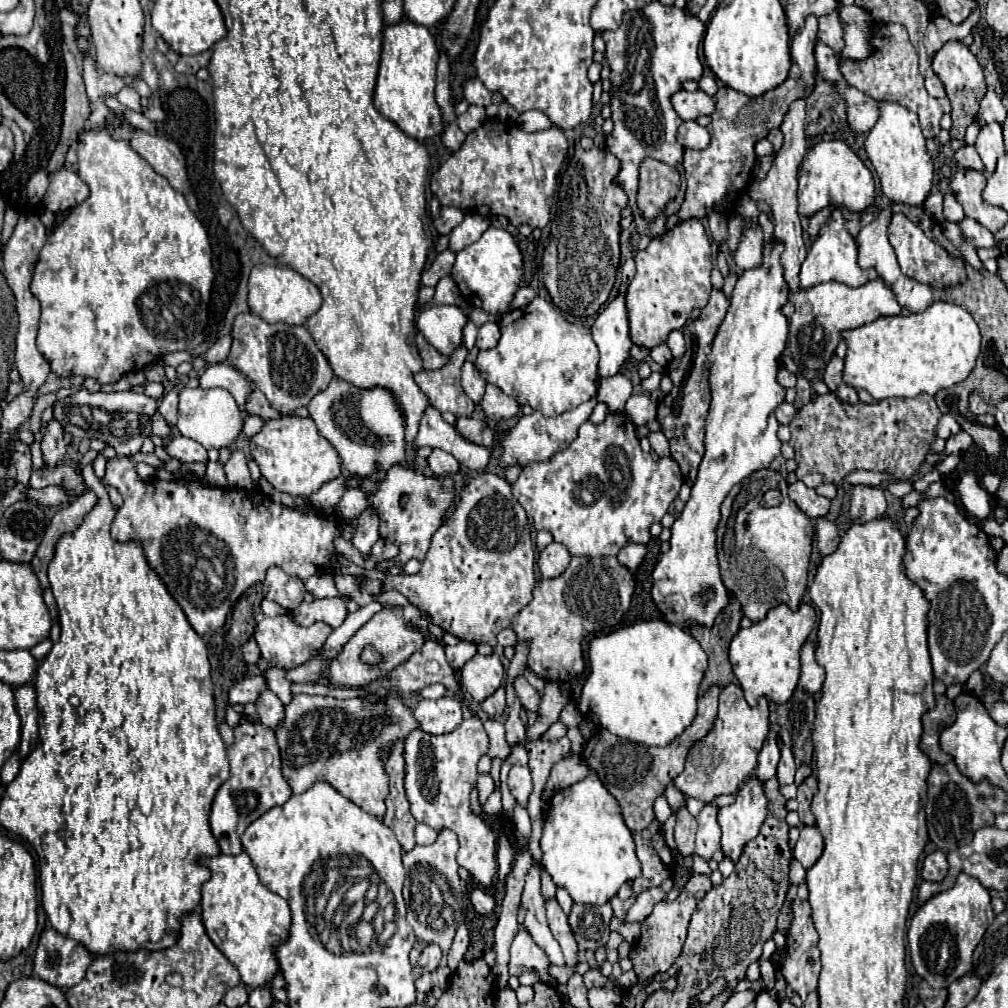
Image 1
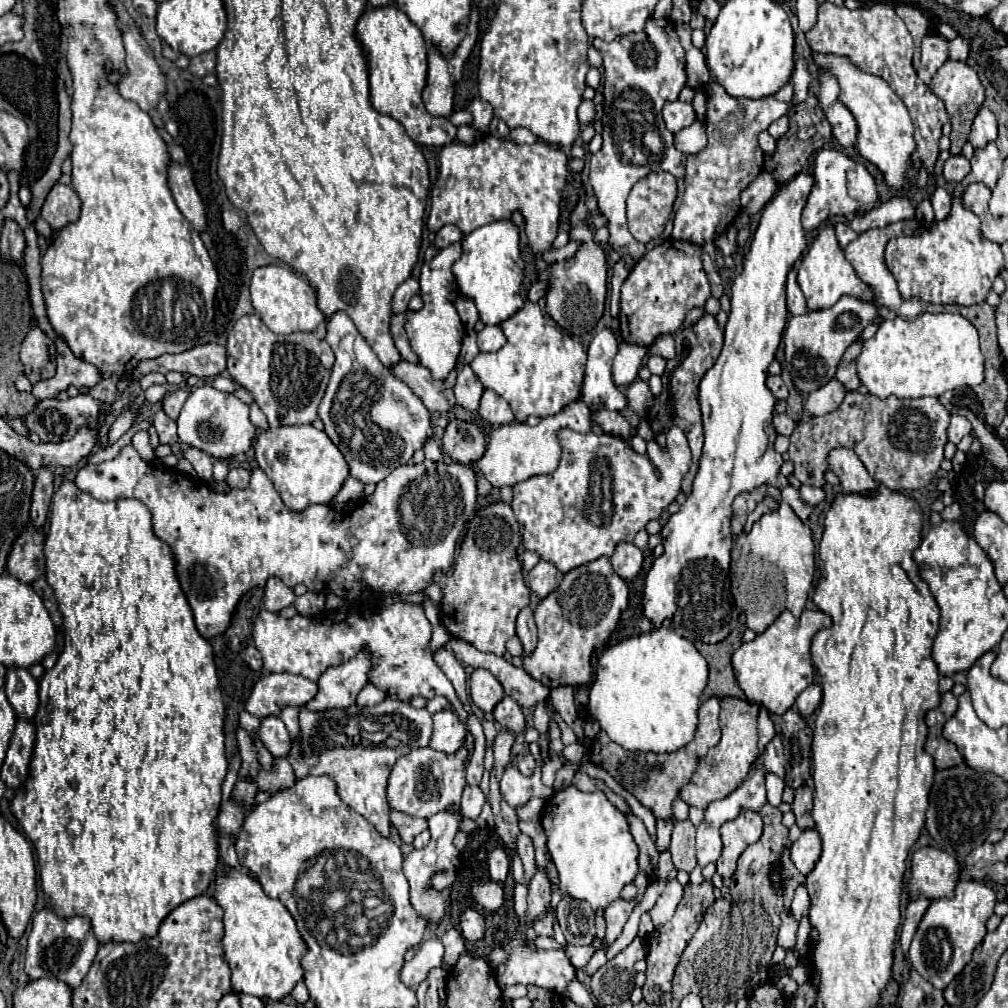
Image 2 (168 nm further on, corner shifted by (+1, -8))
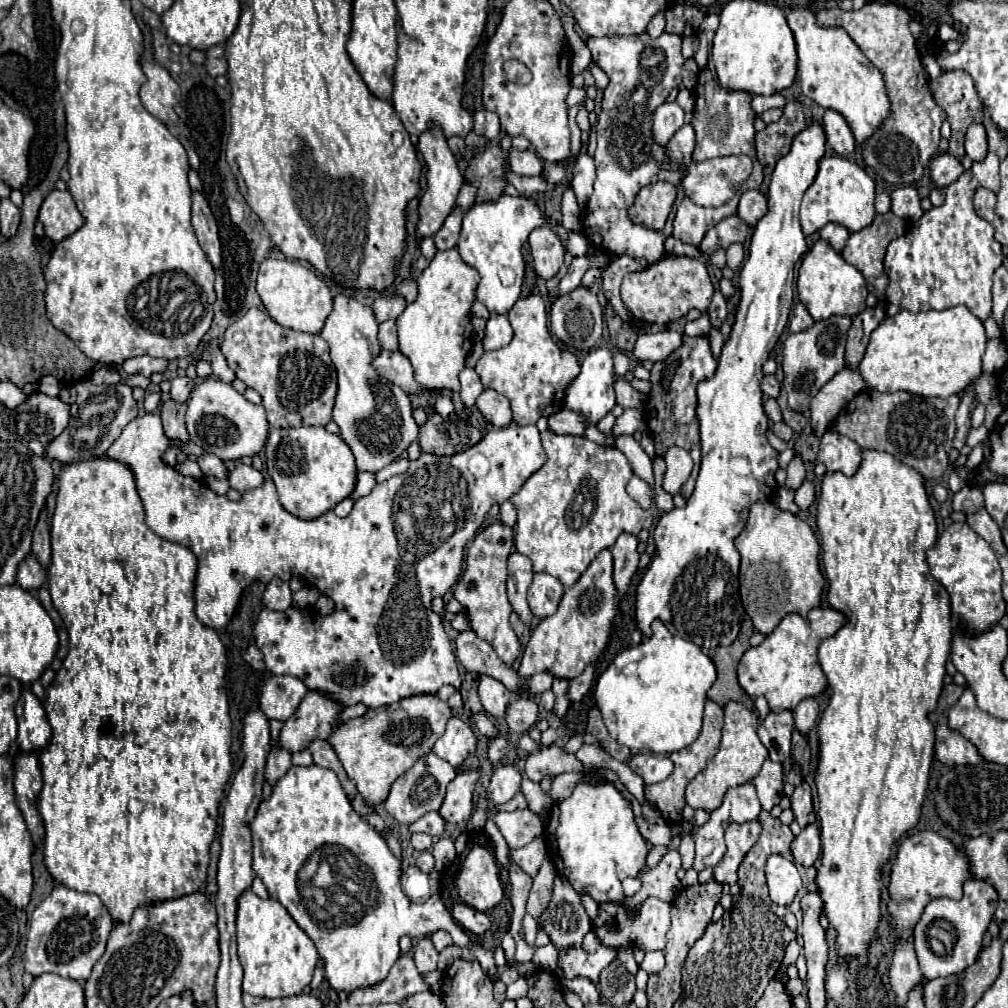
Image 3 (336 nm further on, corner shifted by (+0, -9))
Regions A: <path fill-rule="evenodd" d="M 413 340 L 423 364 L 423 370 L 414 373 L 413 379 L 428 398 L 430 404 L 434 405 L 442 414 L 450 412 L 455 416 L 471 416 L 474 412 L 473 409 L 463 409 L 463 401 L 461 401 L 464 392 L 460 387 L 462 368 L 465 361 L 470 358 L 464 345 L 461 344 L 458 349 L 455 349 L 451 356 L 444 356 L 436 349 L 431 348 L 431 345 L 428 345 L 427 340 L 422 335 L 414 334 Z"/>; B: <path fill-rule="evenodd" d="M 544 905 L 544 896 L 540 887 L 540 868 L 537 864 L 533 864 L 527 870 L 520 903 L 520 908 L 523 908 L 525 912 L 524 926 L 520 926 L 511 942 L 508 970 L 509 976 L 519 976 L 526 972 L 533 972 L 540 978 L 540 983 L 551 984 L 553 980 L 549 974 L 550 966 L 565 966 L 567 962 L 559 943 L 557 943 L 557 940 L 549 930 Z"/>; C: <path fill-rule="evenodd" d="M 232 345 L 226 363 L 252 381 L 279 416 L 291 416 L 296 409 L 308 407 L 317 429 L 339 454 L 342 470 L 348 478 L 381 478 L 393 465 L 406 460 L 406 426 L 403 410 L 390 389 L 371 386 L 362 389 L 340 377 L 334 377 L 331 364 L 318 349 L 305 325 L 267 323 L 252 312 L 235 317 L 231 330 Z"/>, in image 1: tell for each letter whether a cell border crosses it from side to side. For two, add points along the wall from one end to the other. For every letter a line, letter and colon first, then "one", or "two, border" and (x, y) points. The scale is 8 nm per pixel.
A: two, border (450, 356), (439, 368), (423, 369)
B: two, border (524, 926), (544, 950), (552, 964)
C: two, border (333, 375), (328, 385), (308, 403), (308, 406)

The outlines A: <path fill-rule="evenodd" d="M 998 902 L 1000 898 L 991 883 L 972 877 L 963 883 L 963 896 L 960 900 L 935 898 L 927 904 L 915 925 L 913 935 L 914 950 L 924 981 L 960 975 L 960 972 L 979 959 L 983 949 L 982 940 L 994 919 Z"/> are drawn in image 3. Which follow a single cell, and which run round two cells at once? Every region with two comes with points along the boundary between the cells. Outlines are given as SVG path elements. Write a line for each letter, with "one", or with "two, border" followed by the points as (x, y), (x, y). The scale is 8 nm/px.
A: one

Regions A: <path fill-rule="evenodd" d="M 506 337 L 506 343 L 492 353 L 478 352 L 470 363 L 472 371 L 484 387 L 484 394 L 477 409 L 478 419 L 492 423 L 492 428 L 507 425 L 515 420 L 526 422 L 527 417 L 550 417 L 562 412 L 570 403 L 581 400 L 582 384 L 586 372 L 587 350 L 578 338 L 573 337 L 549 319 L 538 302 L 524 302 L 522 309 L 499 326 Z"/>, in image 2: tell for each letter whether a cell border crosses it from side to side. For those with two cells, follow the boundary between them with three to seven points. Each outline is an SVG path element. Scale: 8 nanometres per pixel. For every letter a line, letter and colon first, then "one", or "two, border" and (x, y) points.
A: two, border (485, 390), (487, 388), (494, 390), (507, 403), (515, 419)

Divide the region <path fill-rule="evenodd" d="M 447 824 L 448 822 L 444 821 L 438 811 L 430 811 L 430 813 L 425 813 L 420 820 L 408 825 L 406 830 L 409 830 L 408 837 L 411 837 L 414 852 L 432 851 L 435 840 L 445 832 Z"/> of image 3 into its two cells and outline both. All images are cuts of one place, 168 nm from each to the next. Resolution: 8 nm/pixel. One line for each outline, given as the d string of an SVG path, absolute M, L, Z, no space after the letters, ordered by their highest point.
M430 811L430 813L425 813L420 820L408 825L406 830L409 830L409 834L429 834L436 840L445 832L447 824L448 822L444 821L444 818L441 817L438 811Z
M412 833L408 837L411 837L411 844L415 848L415 853L424 852L425 850L432 851L432 847L435 843L435 839L424 833Z

